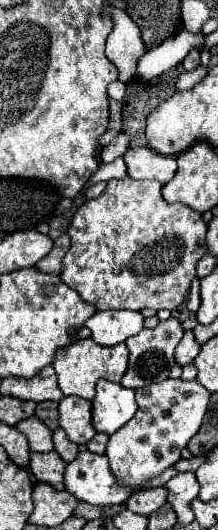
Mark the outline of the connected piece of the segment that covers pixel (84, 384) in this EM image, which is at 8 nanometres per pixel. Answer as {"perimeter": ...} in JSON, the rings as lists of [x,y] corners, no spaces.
{"perimeter":[[[80,339],[68,347],[58,349],[52,365],[56,369],[56,377],[58,377],[58,383],[60,383],[60,389],[64,395],[78,395],[84,399],[94,399],[98,379],[108,379],[108,381],[122,379],[122,375],[126,373],[126,367],[128,367],[128,349],[124,347],[124,343],[118,343],[112,347],[102,347],[102,345],[94,343],[92,339]]]}

